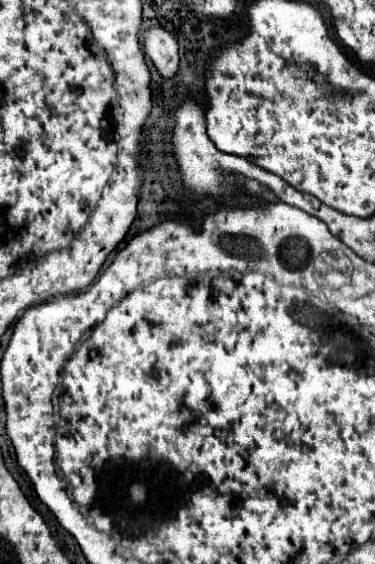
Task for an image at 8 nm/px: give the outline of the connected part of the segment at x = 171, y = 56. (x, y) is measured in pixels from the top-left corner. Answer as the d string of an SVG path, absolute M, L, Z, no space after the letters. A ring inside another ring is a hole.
M150 27L144 33L144 51L164 77L172 77L178 69L178 43L162 27Z

